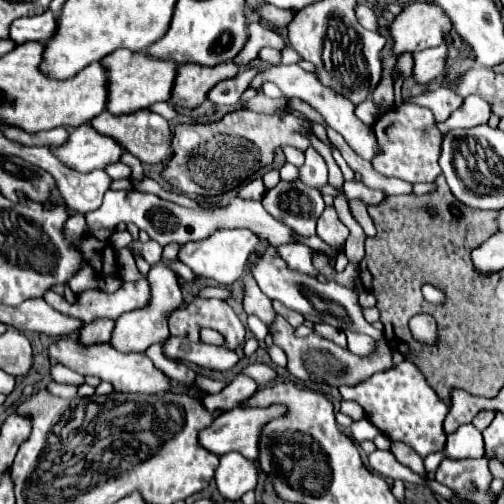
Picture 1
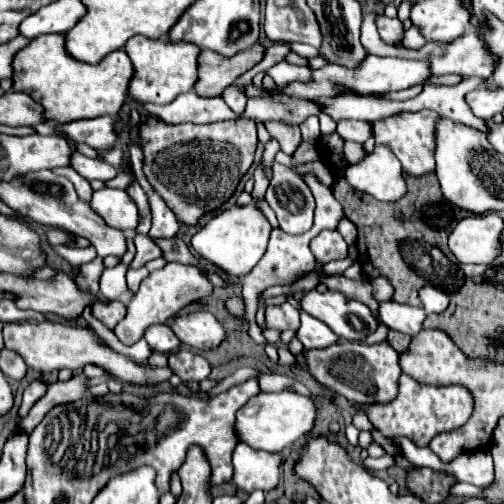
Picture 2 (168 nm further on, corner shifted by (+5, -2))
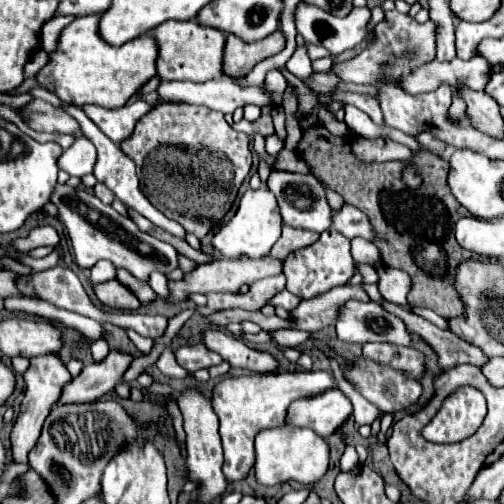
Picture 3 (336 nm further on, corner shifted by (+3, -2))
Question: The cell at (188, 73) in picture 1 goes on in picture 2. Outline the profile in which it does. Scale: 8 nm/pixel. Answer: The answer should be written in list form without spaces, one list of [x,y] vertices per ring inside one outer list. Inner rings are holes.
[[[256,43],[248,51],[240,51],[240,55],[224,57],[216,55],[216,51],[200,53],[200,71],[194,89],[202,97],[218,97],[226,87],[230,87],[240,75],[250,71],[262,57],[264,45]]]

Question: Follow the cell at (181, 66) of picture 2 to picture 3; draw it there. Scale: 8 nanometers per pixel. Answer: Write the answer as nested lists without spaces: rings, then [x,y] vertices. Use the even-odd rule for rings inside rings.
[[[186,21],[186,23],[162,23],[152,31],[152,35],[158,47],[156,77],[160,81],[206,83],[210,79],[222,77],[222,47],[226,41],[226,35],[222,31],[202,27],[196,21]]]

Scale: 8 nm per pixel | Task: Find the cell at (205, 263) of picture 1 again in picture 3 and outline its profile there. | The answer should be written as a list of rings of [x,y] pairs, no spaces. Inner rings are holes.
[[[248,189],[240,199],[240,207],[236,215],[216,229],[210,243],[226,259],[242,259],[242,257],[260,259],[266,257],[272,245],[278,241],[280,227],[282,227],[282,217],[278,213],[274,195],[268,189],[258,189],[258,191]]]

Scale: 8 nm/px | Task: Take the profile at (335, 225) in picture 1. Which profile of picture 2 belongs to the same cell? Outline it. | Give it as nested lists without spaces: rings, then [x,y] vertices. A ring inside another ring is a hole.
[[[322,231],[310,241],[310,251],[316,257],[318,265],[326,265],[334,259],[344,259],[348,255],[348,245],[338,231]]]

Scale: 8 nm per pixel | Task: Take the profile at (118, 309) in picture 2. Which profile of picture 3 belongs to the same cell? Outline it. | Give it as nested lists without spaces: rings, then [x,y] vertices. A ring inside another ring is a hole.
[[[110,279],[110,281],[102,283],[102,285],[96,285],[94,293],[104,305],[108,305],[112,309],[120,309],[120,311],[140,309],[138,299],[126,287],[122,287],[118,279]]]

